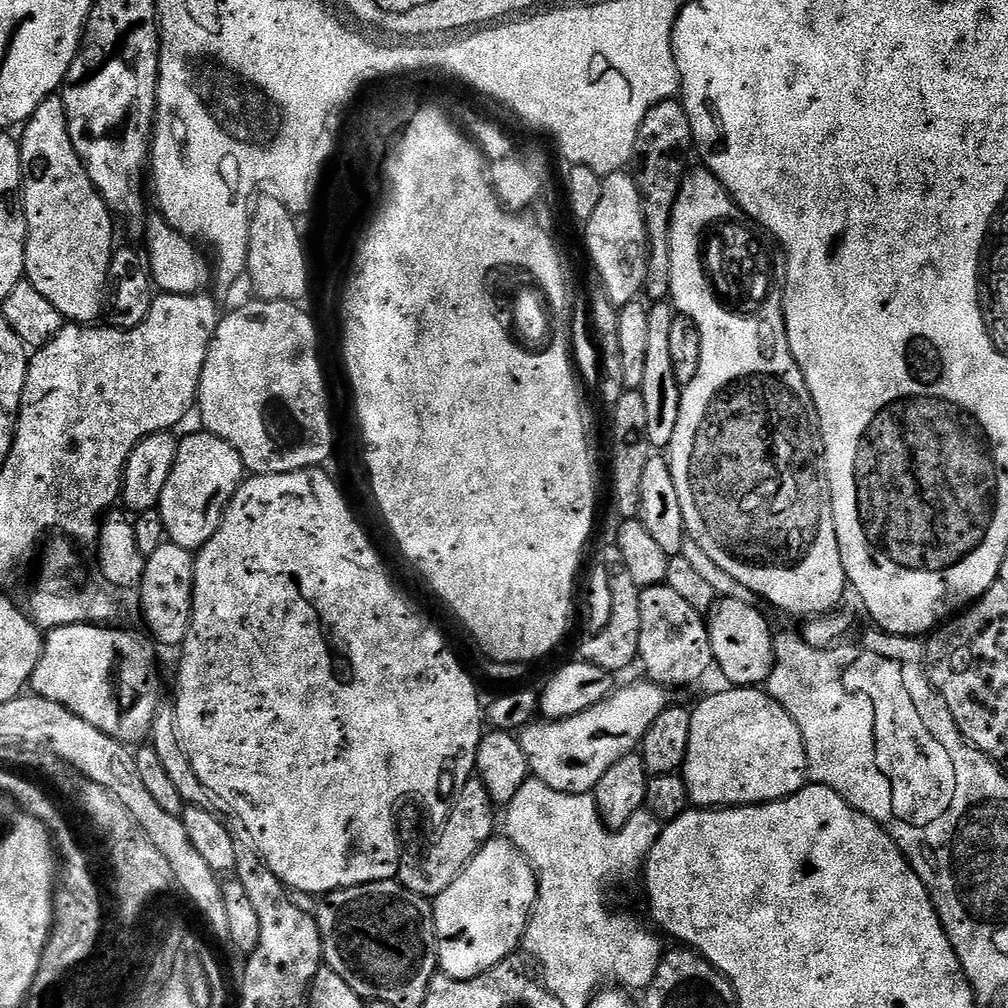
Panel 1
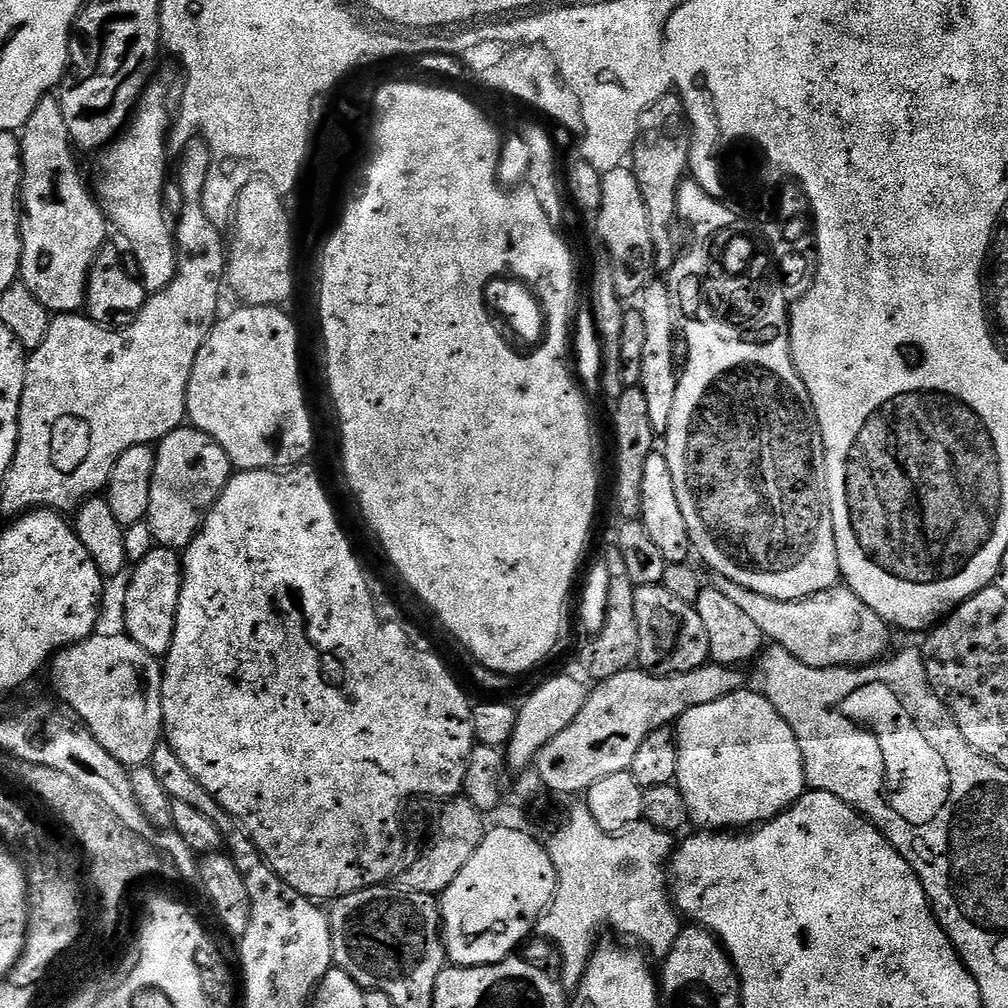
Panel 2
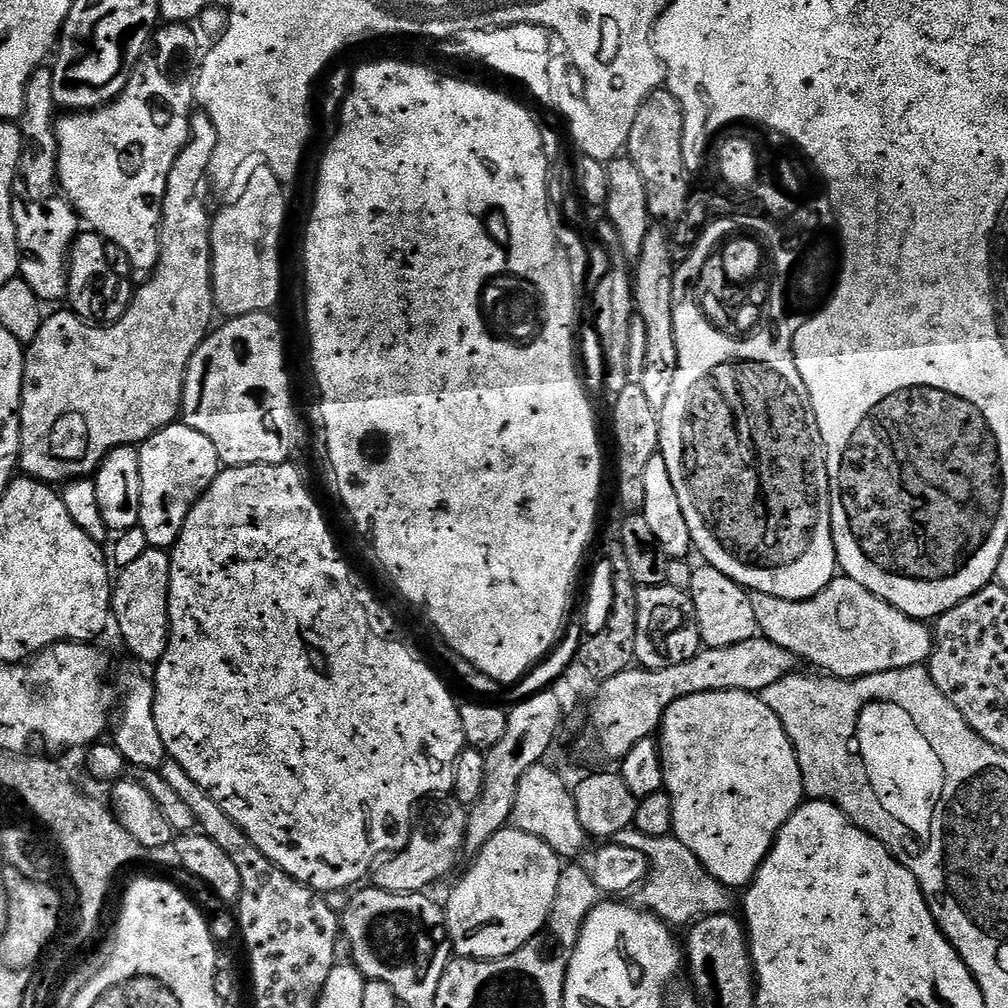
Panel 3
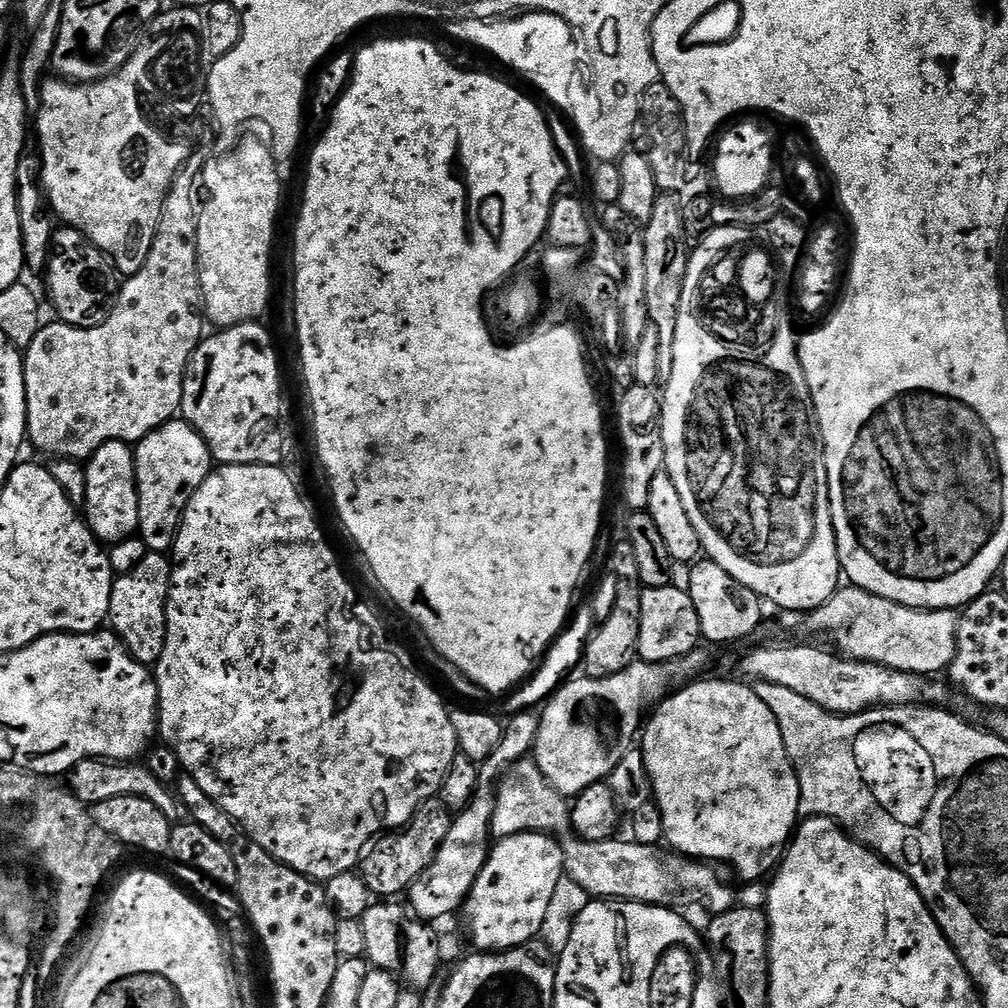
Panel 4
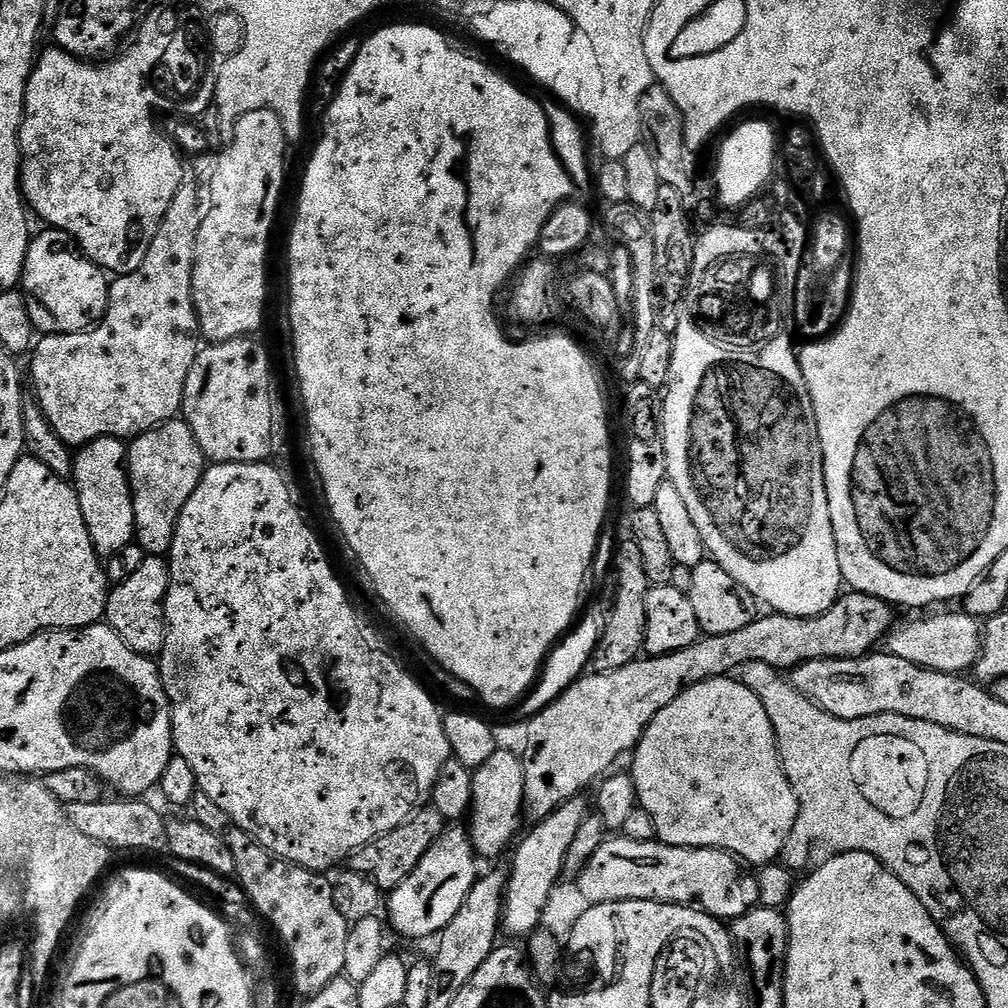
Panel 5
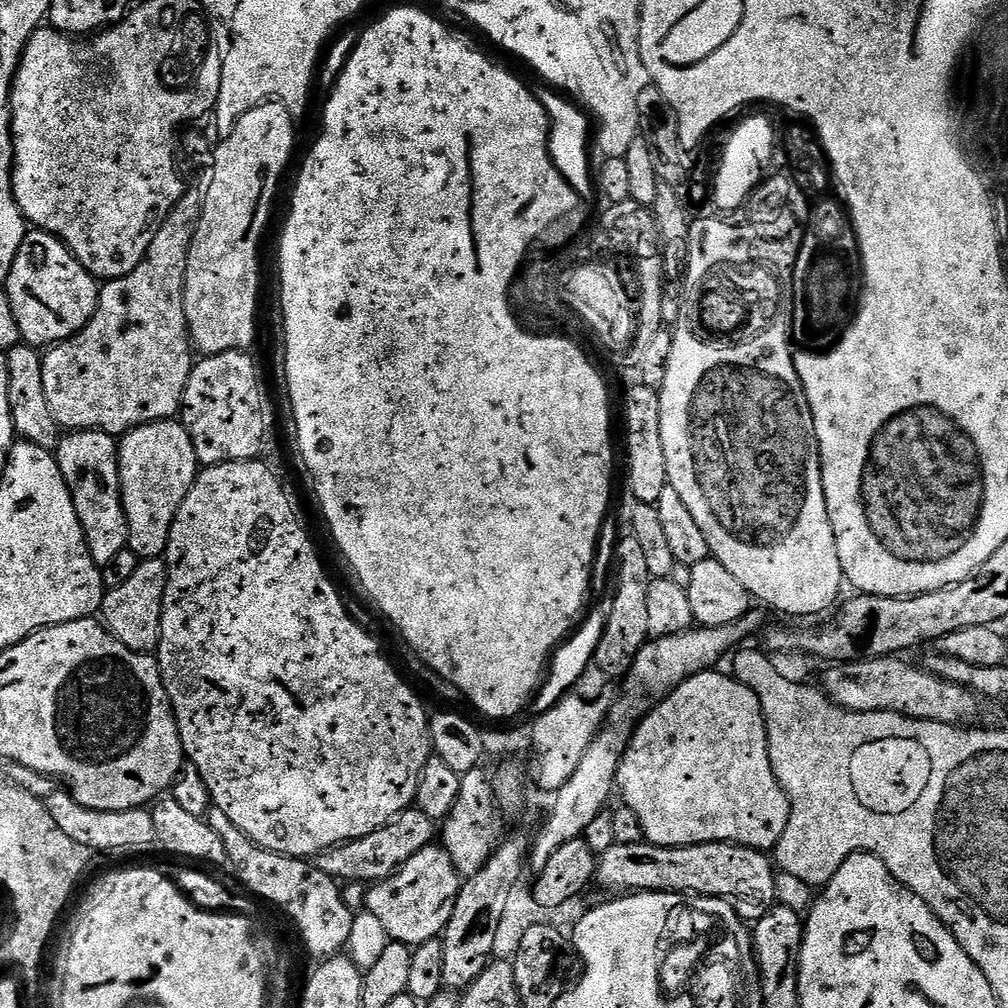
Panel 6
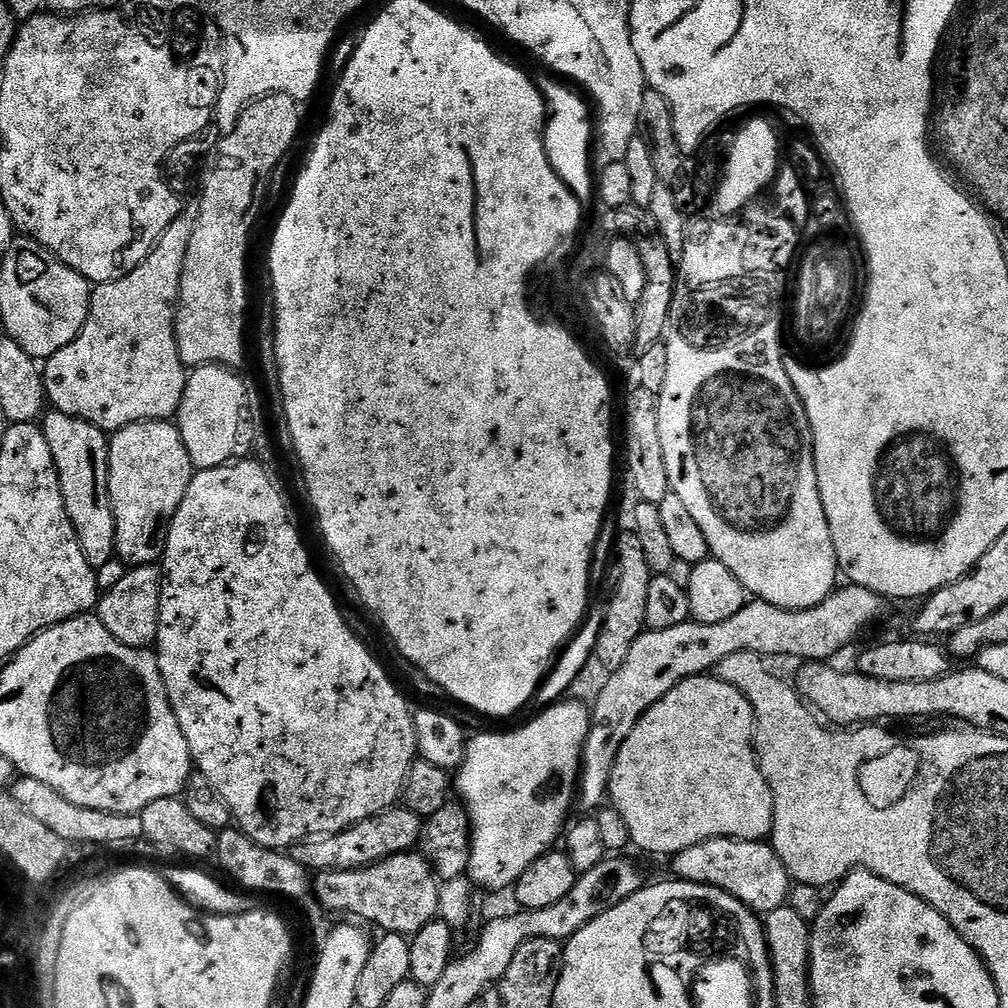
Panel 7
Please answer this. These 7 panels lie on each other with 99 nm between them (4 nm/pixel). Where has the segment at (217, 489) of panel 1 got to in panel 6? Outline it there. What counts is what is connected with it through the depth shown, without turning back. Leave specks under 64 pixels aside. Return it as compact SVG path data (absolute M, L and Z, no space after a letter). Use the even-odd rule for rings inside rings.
M179 419L140 424L119 437L120 497L128 523L128 549L141 560L155 560L168 550L172 523L202 465L190 434Z

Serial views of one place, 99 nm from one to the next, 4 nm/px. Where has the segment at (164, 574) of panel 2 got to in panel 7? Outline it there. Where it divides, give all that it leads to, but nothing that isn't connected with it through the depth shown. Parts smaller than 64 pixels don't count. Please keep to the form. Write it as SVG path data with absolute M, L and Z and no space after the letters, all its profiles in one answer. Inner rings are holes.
M138 564L129 567L126 578L122 578L122 582L118 582L118 586L114 586L114 590L105 592L99 597L98 615L102 626L106 626L106 630L110 630L110 634L114 634L114 638L118 638L118 642L122 642L122 646L151 649L155 645L160 625L163 581L164 573L156 564Z

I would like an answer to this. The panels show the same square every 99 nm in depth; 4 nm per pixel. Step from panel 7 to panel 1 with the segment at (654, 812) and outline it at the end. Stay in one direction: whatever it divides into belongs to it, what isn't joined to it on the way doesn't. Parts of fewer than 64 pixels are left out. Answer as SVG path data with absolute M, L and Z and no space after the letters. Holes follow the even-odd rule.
M728 686L725 689L725 692L716 692L713 696L706 697L697 708L693 707L691 709L690 746L686 750L686 758L682 769L682 775L688 787L689 801L696 808L746 808L749 804L769 804L775 800L784 800L787 796L792 796L798 790L802 790L805 784L809 783L810 777L806 746L802 742L802 730L798 730L794 718L790 718L790 714L786 714L786 710L782 710L782 706L778 706L776 699L768 695L763 687L737 688Z

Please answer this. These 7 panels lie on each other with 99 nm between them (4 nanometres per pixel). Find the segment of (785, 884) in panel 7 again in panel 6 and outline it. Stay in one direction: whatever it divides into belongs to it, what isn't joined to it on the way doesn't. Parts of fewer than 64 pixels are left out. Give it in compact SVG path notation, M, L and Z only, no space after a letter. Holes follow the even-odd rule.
M642 843L642 844L613 844L610 850L602 853L598 860L596 870L596 880L604 888L609 888L612 894L631 894L633 892L678 892L692 896L713 896L713 901L728 900L732 903L731 911L737 913L744 920L755 922L761 920L762 917L769 912L770 909L777 907L776 903L776 872L774 864L765 853L759 852L757 848L744 848L741 844L695 844L694 846L682 846L681 848L663 848L657 844Z

